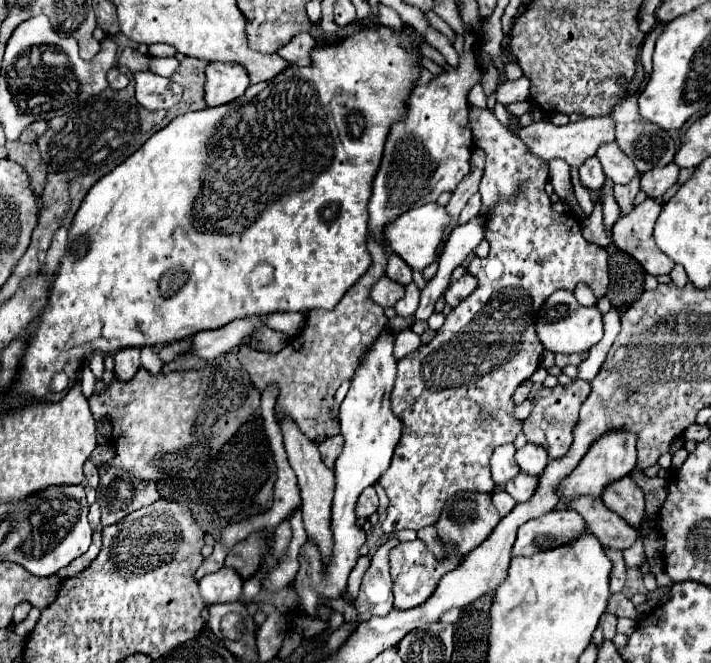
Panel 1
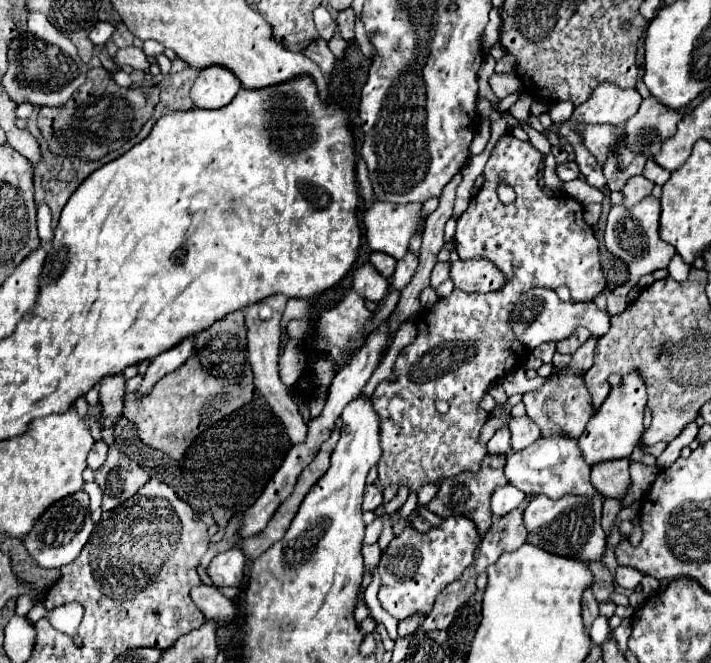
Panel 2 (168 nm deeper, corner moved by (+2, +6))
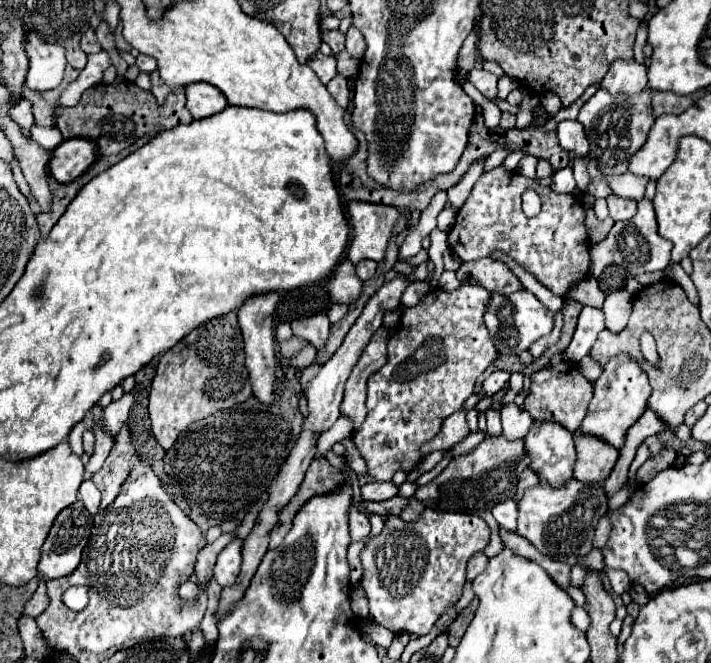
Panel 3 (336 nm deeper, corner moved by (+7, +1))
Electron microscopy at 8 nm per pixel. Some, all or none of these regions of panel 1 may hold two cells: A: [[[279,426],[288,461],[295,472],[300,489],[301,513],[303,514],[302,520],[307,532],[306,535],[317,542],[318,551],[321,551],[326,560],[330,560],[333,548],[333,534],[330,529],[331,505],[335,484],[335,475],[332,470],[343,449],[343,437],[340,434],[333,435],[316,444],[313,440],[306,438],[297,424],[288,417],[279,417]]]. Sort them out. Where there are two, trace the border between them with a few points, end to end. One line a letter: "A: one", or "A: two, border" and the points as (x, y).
A: two, border (318, 444), (317, 449), (321, 461), (331, 470)

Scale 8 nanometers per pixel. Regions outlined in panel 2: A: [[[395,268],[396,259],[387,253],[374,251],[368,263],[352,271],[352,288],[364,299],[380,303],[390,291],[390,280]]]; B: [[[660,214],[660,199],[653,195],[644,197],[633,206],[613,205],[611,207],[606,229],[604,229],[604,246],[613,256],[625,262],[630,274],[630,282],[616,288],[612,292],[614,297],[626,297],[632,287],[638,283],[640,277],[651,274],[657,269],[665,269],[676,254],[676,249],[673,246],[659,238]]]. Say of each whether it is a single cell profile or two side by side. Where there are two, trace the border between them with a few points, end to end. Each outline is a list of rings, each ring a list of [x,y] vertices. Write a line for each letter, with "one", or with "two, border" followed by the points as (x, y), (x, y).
A: two, border (370, 261), (379, 272), (389, 280)
B: one

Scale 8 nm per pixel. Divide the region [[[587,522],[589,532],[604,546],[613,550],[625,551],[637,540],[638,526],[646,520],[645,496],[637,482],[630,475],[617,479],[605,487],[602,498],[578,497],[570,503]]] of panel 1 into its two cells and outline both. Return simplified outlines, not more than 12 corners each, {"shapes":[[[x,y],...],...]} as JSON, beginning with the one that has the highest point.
{"shapes":[[[630,475],[609,483],[601,500],[636,529],[645,496]],[[603,500],[570,503],[604,546],[625,551],[638,529],[608,510]]]}

